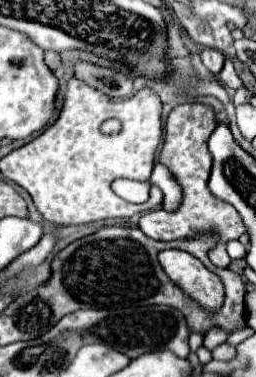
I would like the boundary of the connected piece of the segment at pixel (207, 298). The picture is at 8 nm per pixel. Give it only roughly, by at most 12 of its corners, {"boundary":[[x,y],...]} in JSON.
{"boundary":[[162,251],[166,275],[204,309],[220,309],[224,285],[194,255]]}

